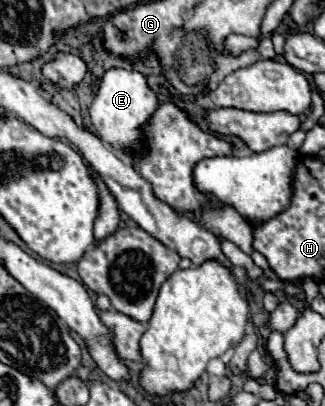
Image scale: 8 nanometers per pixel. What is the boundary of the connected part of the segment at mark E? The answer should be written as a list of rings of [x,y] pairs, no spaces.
[[[110,68],[100,78],[98,92],[94,94],[90,106],[92,126],[98,130],[100,138],[112,144],[116,150],[136,148],[142,142],[142,126],[158,108],[158,98],[148,86],[148,80],[142,72],[132,68]]]

